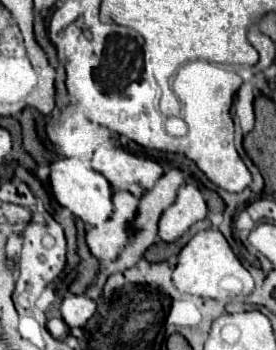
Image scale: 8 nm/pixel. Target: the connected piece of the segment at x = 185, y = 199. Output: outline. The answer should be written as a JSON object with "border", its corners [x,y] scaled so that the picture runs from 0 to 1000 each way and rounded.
{"border":[[[670,529],[663,540],[649,540],[634,586],[620,586],[605,609],[591,609],[591,631],[576,631],[576,677],[598,694],[627,694],[743,614],[750,614],[750,580],[728,546],[707,529]]]}

